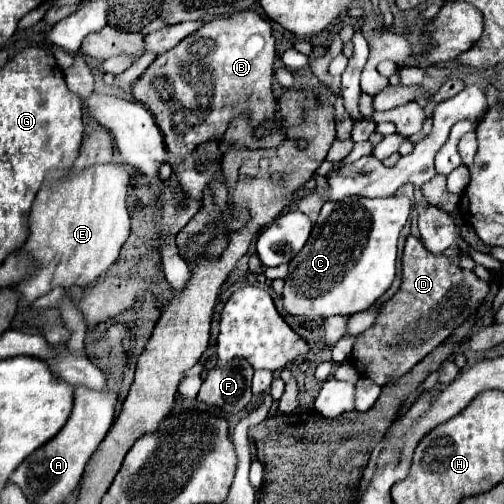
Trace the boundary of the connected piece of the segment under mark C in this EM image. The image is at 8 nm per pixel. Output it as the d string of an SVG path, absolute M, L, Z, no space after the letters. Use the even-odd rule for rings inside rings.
M350 196L342 202L326 202L314 224L314 230L298 256L290 262L290 274L284 286L284 308L294 316L330 318L330 316L352 316L370 308L394 282L396 278L396 240L410 216L410 200L406 196L390 198L360 198Z

